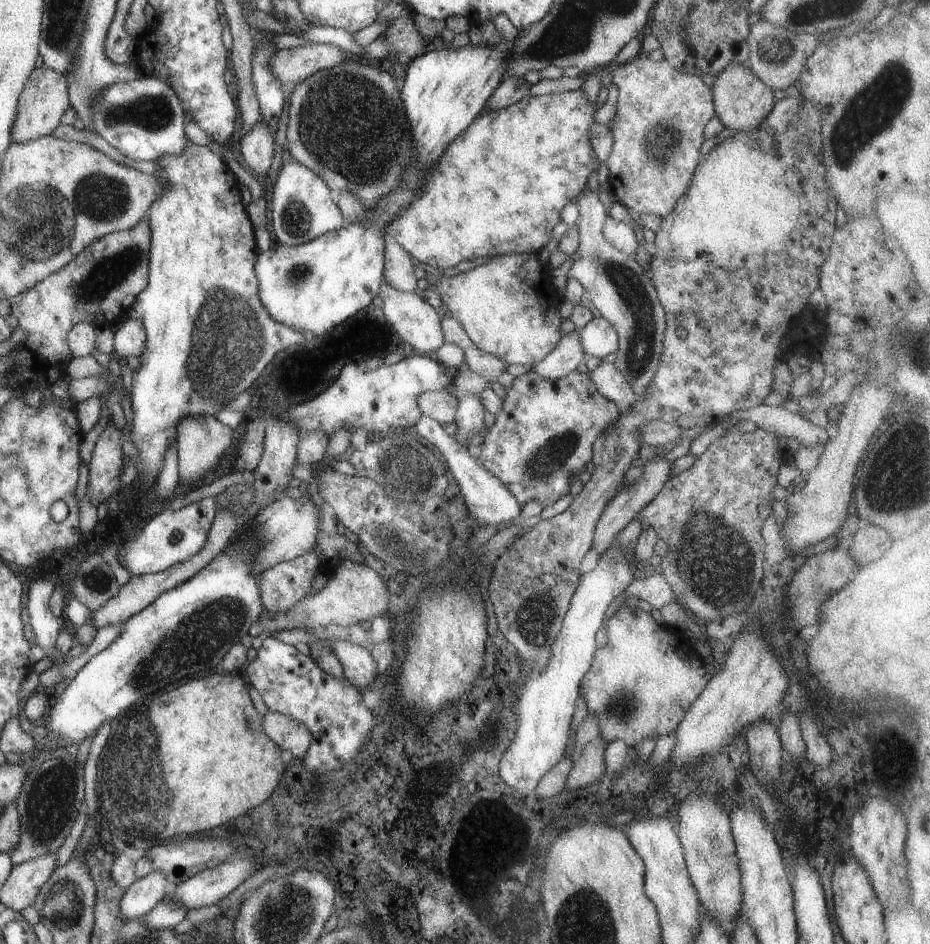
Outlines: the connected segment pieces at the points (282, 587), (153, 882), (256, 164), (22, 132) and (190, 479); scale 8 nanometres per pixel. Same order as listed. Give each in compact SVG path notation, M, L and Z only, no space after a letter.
M315 543L313 548L306 551L305 554L290 561L280 562L272 569L259 574L257 588L261 595L263 608L267 609L270 614L290 609L313 590L317 575L324 570L326 563L324 560L321 561L316 551L317 544Z
M154 870L148 876L136 879L125 889L124 898L118 908L122 920L141 918L163 900L170 888L164 874L164 870Z
M262 118L246 132L240 141L242 158L246 166L256 174L266 175L274 159L274 138L276 134L262 122Z
M46 66L36 67L19 98L18 114L11 134L12 141L32 142L42 136L52 135L54 129L60 125L62 114L70 106L68 84L64 76Z
M214 415L186 416L186 420L180 420L178 428L176 428L179 468L178 486L198 488L195 485L201 482L202 478L206 478L210 474L210 470L214 470L220 464L224 452L228 452L230 446L234 446L236 443L234 431L235 429L224 425Z

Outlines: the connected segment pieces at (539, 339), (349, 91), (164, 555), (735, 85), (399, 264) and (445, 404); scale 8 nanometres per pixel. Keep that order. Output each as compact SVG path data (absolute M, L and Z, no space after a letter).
M537 253L504 254L494 256L488 264L482 264L468 272L454 277L446 275L433 278L431 285L440 296L448 314L452 315L472 339L472 342L484 352L500 357L506 364L524 364L530 366L540 362L551 350L554 350L562 338L560 326L562 318L558 313L558 304L564 299L552 284L550 263L540 262Z
M340 62L295 84L288 110L286 149L296 161L320 176L328 188L352 192L362 200L366 210L372 210L380 198L400 184L400 174L414 154L410 122L394 74L368 64Z
M214 497L204 498L179 510L166 508L156 517L152 517L148 525L132 540L124 541L119 546L117 560L129 575L157 573L172 564L188 560L190 556L195 556L204 549L216 514Z
M733 64L730 68L724 68L716 76L711 89L715 108L714 116L735 133L756 130L775 105L776 98L772 93L773 90L768 88L747 64Z
M392 237L385 240L384 272L383 277L390 287L400 292L415 292L418 290L414 265L410 254L400 246Z
M447 390L428 391L418 396L418 406L423 414L443 425L455 422L458 412L458 396Z

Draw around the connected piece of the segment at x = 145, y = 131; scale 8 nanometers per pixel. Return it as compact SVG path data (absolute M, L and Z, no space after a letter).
M140 78L128 82L116 82L108 84L96 100L92 100L92 124L94 130L106 140L112 148L116 148L120 154L128 156L131 160L144 162L144 160L160 160L162 156L178 156L184 152L188 138L184 133L187 123L184 118L183 106L172 88L162 81Z

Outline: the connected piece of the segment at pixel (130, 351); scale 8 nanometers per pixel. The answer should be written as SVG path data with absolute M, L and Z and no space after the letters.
M129 317L114 333L114 353L118 358L141 357L144 354L147 332L140 318Z

